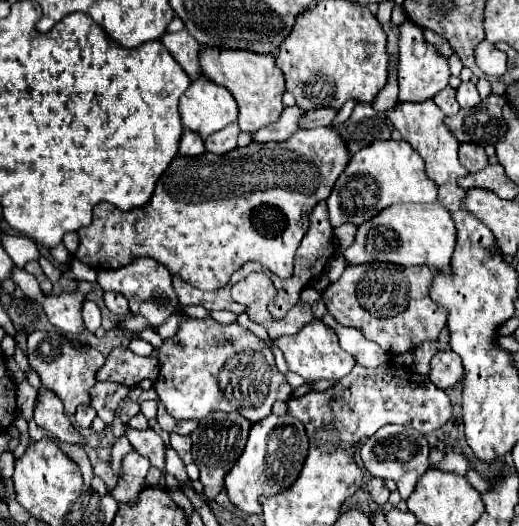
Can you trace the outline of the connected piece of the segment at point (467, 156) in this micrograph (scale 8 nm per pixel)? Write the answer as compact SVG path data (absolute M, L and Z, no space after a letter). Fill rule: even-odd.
M460 143L460 163L470 171L482 171L488 165L488 157L480 145L474 143Z

